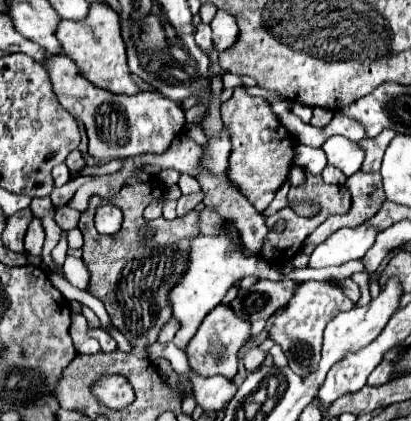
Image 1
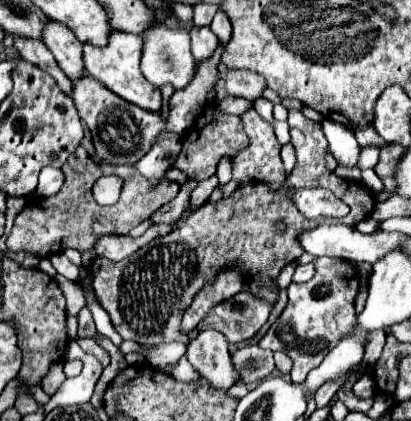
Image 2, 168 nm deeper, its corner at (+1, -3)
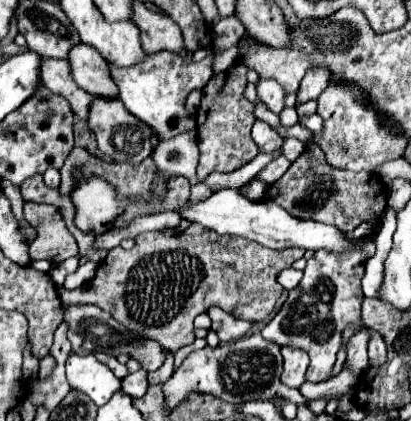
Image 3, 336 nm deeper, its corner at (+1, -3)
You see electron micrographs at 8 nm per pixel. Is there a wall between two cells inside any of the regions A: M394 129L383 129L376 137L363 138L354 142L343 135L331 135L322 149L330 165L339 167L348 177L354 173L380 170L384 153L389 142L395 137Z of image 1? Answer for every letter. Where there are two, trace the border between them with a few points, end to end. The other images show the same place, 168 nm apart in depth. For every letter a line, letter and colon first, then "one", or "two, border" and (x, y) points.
A: two, border (358, 142), (364, 154), (360, 171)

